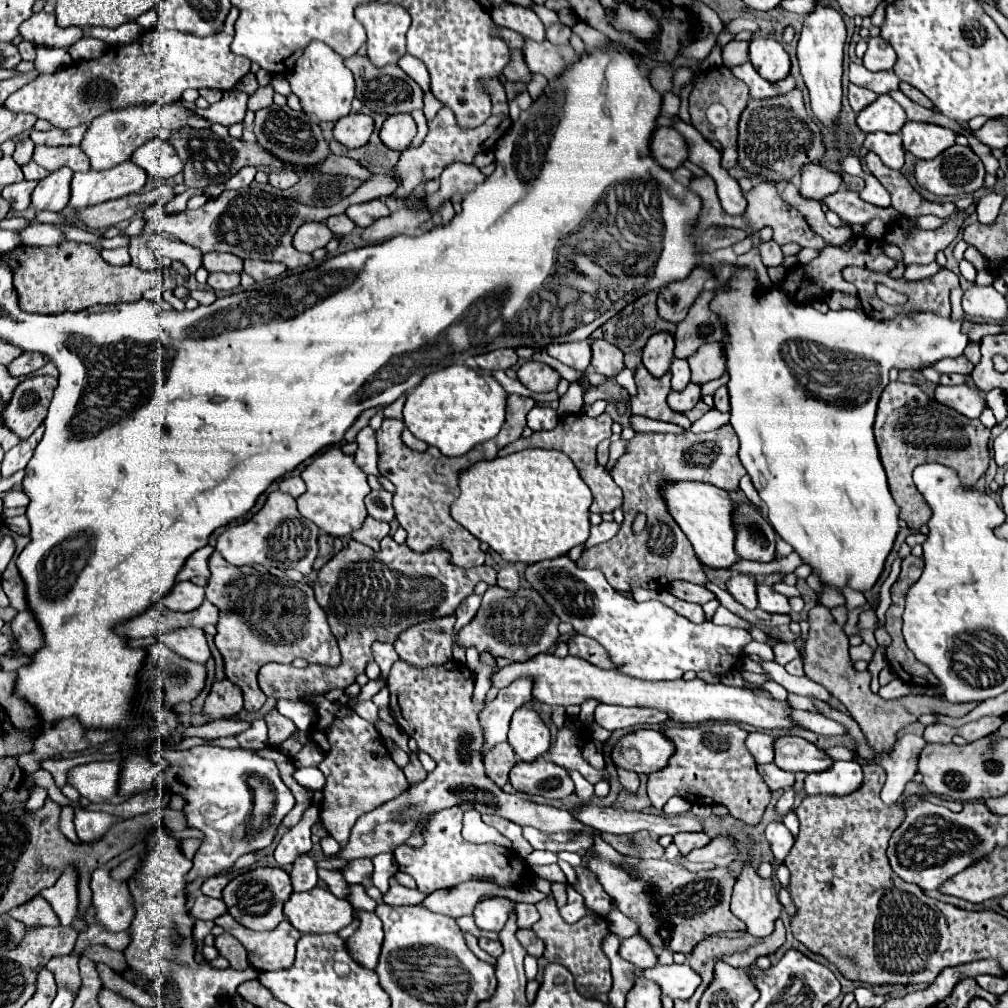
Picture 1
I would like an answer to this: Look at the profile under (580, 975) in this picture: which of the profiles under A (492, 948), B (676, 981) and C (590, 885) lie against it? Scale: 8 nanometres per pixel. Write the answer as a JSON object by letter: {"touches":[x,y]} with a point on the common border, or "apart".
{"A":"apart","B":"apart","C":{"touches":[599,914]}}

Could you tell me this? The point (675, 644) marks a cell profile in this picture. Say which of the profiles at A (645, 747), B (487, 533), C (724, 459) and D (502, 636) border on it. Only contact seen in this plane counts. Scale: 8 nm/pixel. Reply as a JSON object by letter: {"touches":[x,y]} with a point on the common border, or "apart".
{"A":"apart","B":{"touches":[546,559]},"C":{"touches":[601,572]},"D":{"touches":[545,600]}}

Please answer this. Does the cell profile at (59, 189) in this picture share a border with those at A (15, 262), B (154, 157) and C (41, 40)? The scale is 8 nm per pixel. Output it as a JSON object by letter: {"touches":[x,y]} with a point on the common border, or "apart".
{"A":"apart","B":"apart","C":"apart"}

